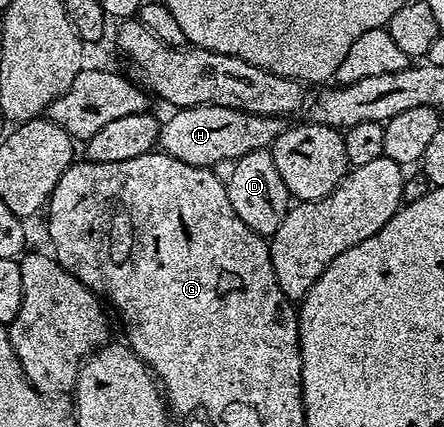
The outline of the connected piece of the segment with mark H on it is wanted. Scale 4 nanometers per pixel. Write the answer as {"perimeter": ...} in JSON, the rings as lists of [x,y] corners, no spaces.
{"perimeter":[[[183,107],[175,110],[159,126],[158,147],[188,165],[213,169],[216,161],[239,159],[253,151],[269,148],[283,131],[284,123],[277,115],[264,117],[227,107]]]}

